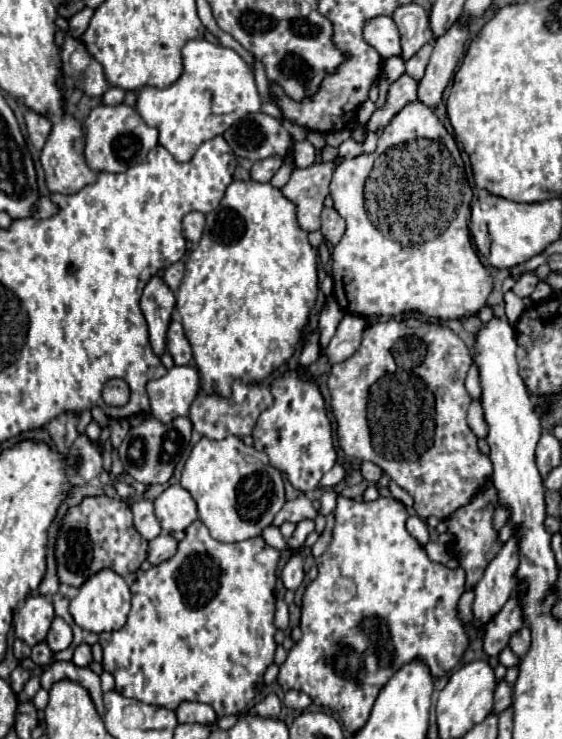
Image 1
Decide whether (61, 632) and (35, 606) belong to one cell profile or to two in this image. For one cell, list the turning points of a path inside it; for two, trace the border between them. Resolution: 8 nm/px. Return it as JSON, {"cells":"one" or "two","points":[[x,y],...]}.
{"cells":"two","points":[[46,642],[46,638],[51,623],[53,622],[53,619],[56,616]]}

